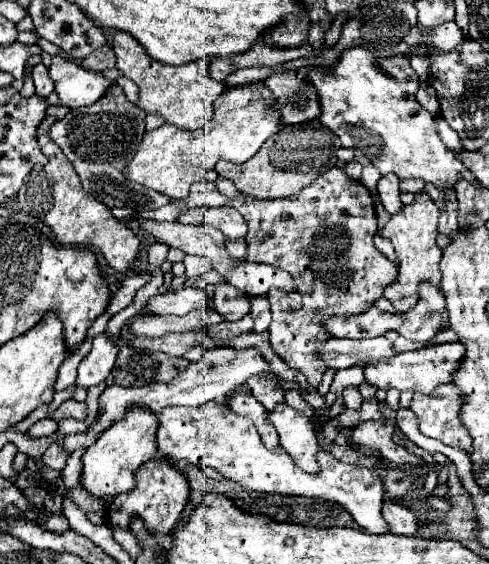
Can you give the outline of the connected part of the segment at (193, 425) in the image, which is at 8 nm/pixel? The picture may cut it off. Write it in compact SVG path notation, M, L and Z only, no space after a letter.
M210 402L198 408L170 406L164 408L158 416L160 416L160 426L156 438L162 456L172 460L184 460L186 464L194 466L196 464L210 466L218 470L224 478L246 488L248 492L308 496L308 498L336 502L344 506L352 514L352 518L360 524L360 528L364 528L366 532L378 536L390 532L386 520L382 518L382 502L384 502L382 482L378 474L372 472L370 468L344 464L336 460L330 452L320 450L318 452L320 468L316 474L308 474L294 464L294 460L286 454L284 448L268 450L254 432L254 426L250 422L244 422L244 416L238 416L238 412L218 402Z

